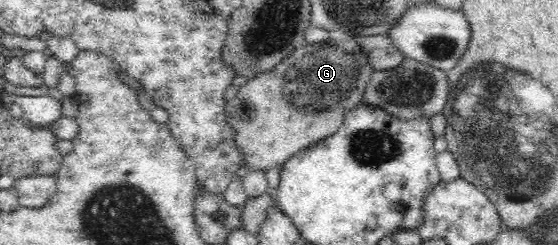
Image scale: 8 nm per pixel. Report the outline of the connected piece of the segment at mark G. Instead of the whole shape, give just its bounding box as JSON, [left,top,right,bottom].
[225,38,374,171]

